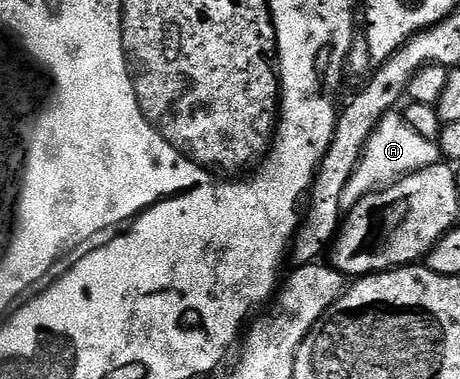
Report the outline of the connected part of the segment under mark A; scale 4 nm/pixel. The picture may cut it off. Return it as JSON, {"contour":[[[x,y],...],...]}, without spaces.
{"contour":[[[389,113],[374,129],[364,155],[360,159],[360,164],[356,166],[346,189],[342,191],[342,205],[345,209],[351,209],[366,196],[384,190],[391,183],[396,183],[415,171],[421,171],[441,162],[441,159],[440,149],[433,140],[422,137],[416,130],[410,129],[403,114]]]}

